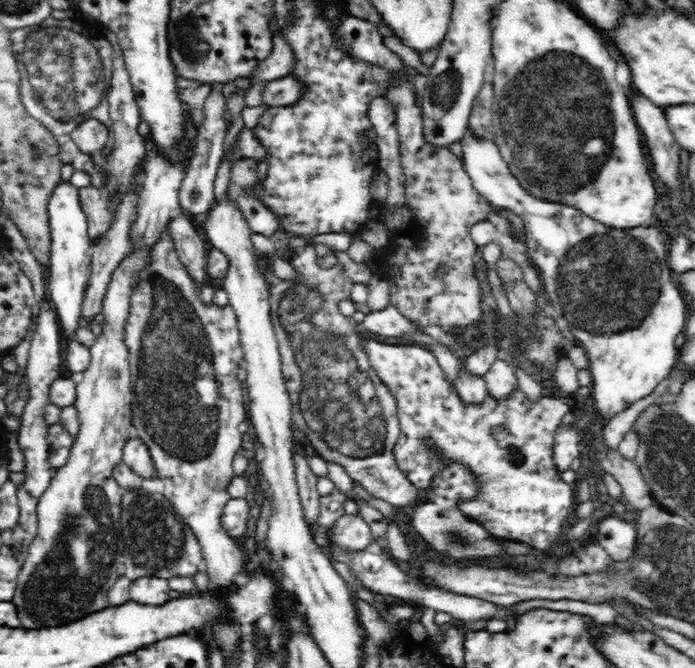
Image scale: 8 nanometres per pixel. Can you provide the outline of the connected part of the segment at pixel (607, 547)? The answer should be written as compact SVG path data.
M606 516L598 524L598 536L596 539L600 546L612 556L614 560L630 560L634 554L637 527L630 522L616 518L616 516Z

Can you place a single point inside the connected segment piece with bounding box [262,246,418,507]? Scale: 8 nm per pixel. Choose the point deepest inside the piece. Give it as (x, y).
(348, 415)

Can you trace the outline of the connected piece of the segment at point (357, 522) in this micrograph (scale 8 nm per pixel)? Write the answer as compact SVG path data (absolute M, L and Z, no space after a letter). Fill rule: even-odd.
M344 513L330 528L330 540L346 551L362 550L372 543L370 527L360 515Z

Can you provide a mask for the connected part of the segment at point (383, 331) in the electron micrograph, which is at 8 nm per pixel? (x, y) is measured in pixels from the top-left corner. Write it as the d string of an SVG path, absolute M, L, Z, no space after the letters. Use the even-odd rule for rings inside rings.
M389 303L386 307L379 311L370 311L362 318L362 326L372 332L372 334L380 334L380 336L398 336L403 337L405 333L421 332L417 325L410 322L396 306Z

